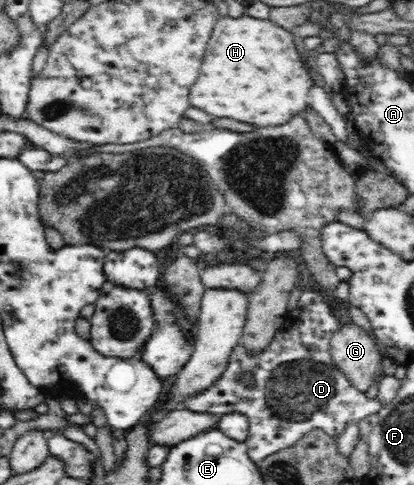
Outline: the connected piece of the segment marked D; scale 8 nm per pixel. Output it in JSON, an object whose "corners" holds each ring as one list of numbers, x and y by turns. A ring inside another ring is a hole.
{"corners":[[303,291,297,306,286,312,281,328,261,352,252,354,243,343,238,343,231,351,227,366,222,370,217,382,211,383,209,387,193,395,183,397,178,402,178,406,194,413,224,415,237,411,239,414,244,414,249,421,249,432,245,443,248,446,248,454,257,464,269,455,291,448,297,440,301,440,301,437,313,428,321,428,327,435,339,437,348,425,357,425,365,417,377,416,384,404,383,401,371,400,363,396,363,392,352,388,345,375,331,362,329,346,334,334,341,330,335,322,337,322,337,316,333,316,331,306,321,292],[241,372,250,372,252,385,245,385,237,379]]}

